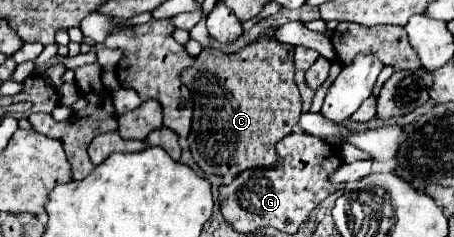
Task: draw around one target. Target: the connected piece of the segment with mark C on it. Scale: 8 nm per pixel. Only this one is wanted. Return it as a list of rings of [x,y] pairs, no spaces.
[[[267,30],[259,40],[247,44],[235,54],[221,52],[219,48],[203,48],[195,58],[193,66],[181,72],[181,82],[191,90],[193,96],[193,126],[187,136],[187,144],[195,162],[207,174],[219,176],[237,176],[249,168],[271,168],[279,162],[275,144],[281,142],[289,132],[295,132],[299,126],[301,94],[295,84],[295,66],[293,66],[295,46],[283,44],[275,38],[275,30]]]

